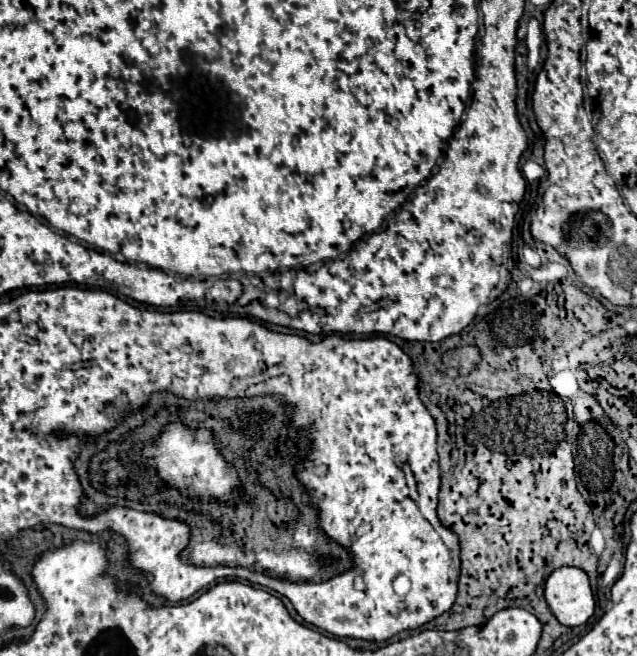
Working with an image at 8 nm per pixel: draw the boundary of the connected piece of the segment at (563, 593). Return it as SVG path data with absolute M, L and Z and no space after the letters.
M578 567L556 569L546 579L544 595L556 619L566 627L586 623L596 607L588 575Z

